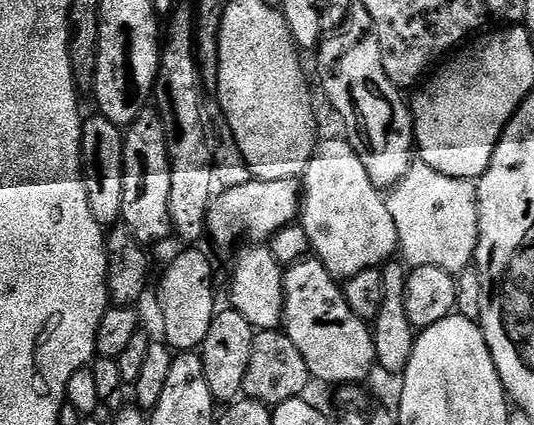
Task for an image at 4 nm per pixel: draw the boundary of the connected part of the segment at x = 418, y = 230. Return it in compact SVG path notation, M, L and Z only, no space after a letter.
M417 160L387 194L391 220L395 220L399 254L410 267L443 268L454 276L474 265L479 236L477 182L443 176Z

